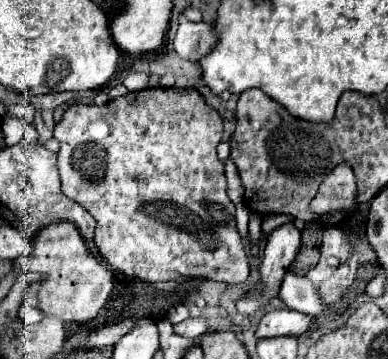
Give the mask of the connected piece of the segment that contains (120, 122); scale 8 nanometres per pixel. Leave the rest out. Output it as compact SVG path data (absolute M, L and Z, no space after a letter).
M146 88L140 92L130 92L122 98L110 100L104 106L96 104L72 104L66 108L60 122L54 126L54 138L60 142L58 152L58 170L60 170L60 182L62 192L76 200L80 206L84 206L98 222L94 242L98 246L98 252L102 256L110 256L110 268L116 272L124 272L128 276L136 276L144 282L168 282L178 276L196 278L196 280L216 280L224 284L242 284L248 278L248 258L244 252L242 238L236 228L236 206L228 198L228 184L224 176L224 166L216 156L216 146L222 140L224 124L220 114L206 104L206 100L196 90L184 90L184 88Z

